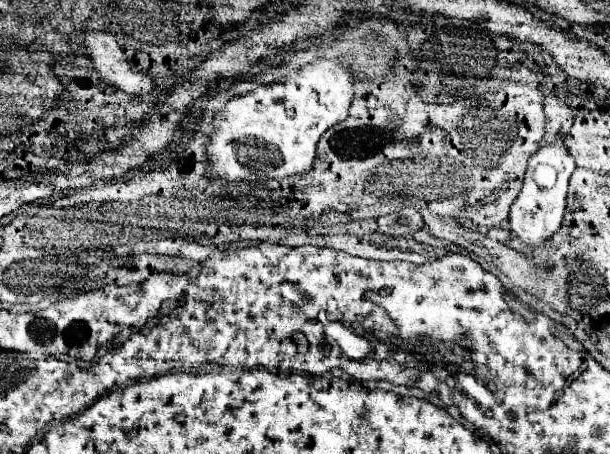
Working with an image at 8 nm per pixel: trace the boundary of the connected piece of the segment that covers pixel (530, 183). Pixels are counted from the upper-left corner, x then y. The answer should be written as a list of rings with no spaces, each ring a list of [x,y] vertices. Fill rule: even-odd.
[[[559,134],[555,142],[543,144],[529,160],[525,180],[523,180],[523,190],[517,196],[517,200],[511,206],[509,222],[511,222],[511,232],[521,238],[529,246],[537,246],[539,242],[547,240],[557,232],[561,226],[561,220],[565,216],[565,196],[569,188],[569,178],[575,170],[575,158],[569,154],[565,146],[565,136]]]

